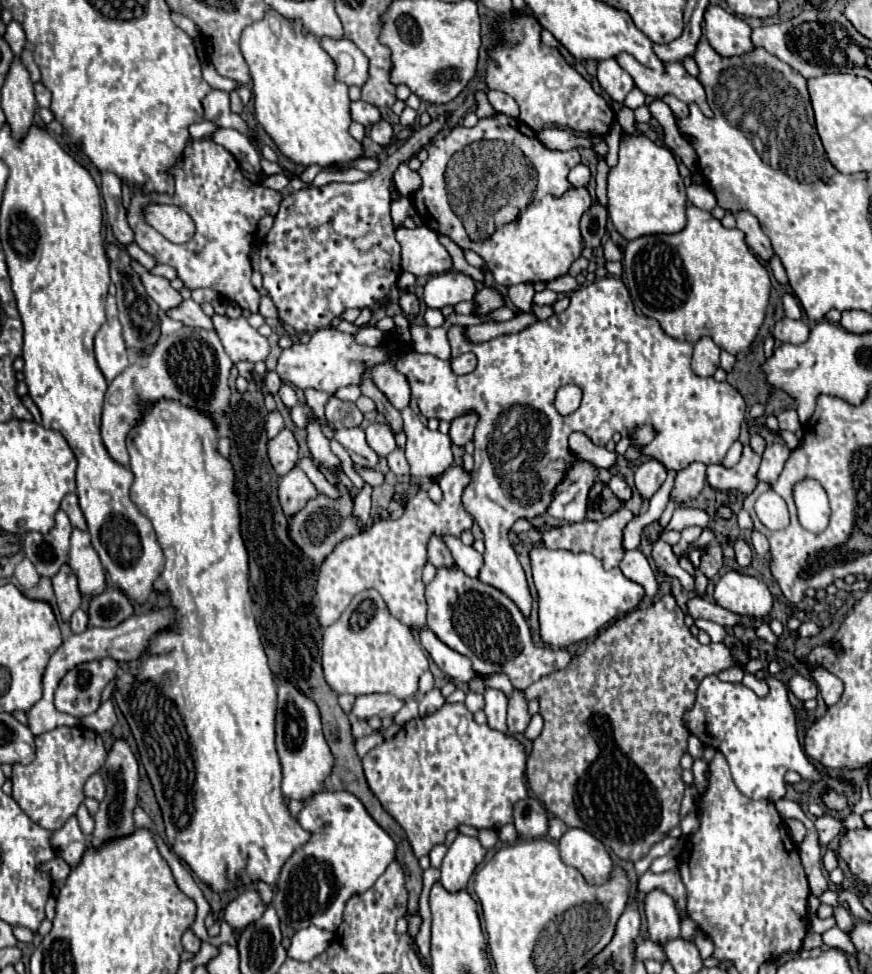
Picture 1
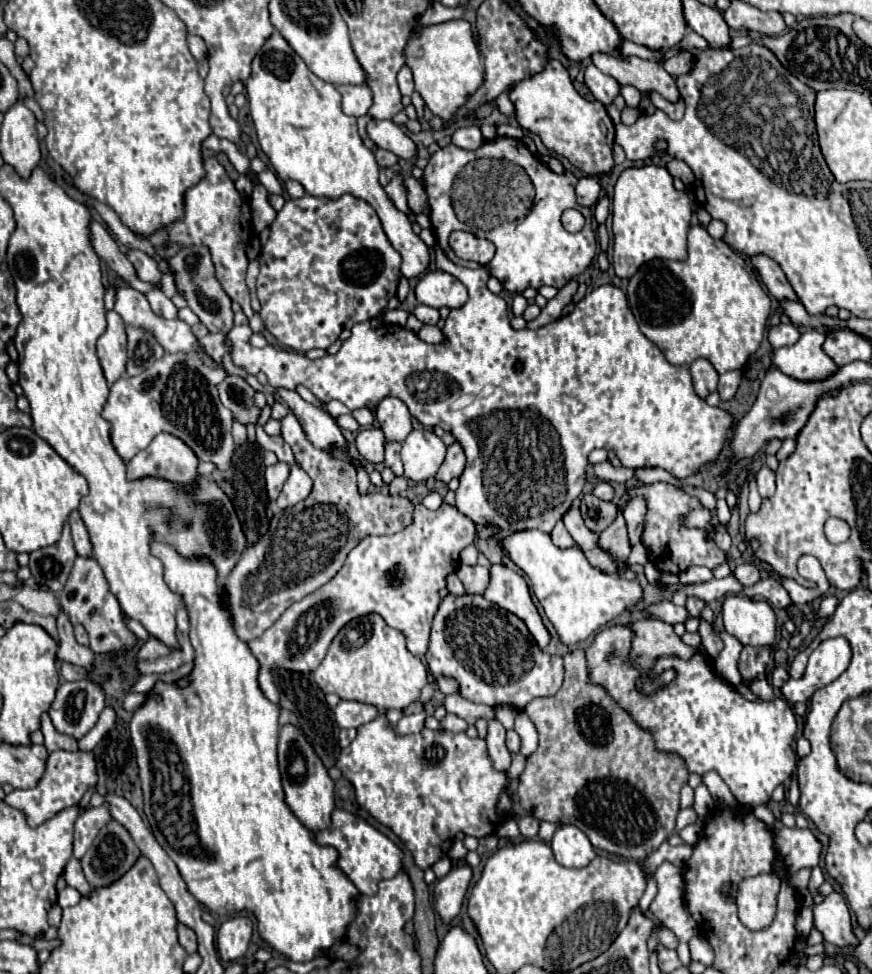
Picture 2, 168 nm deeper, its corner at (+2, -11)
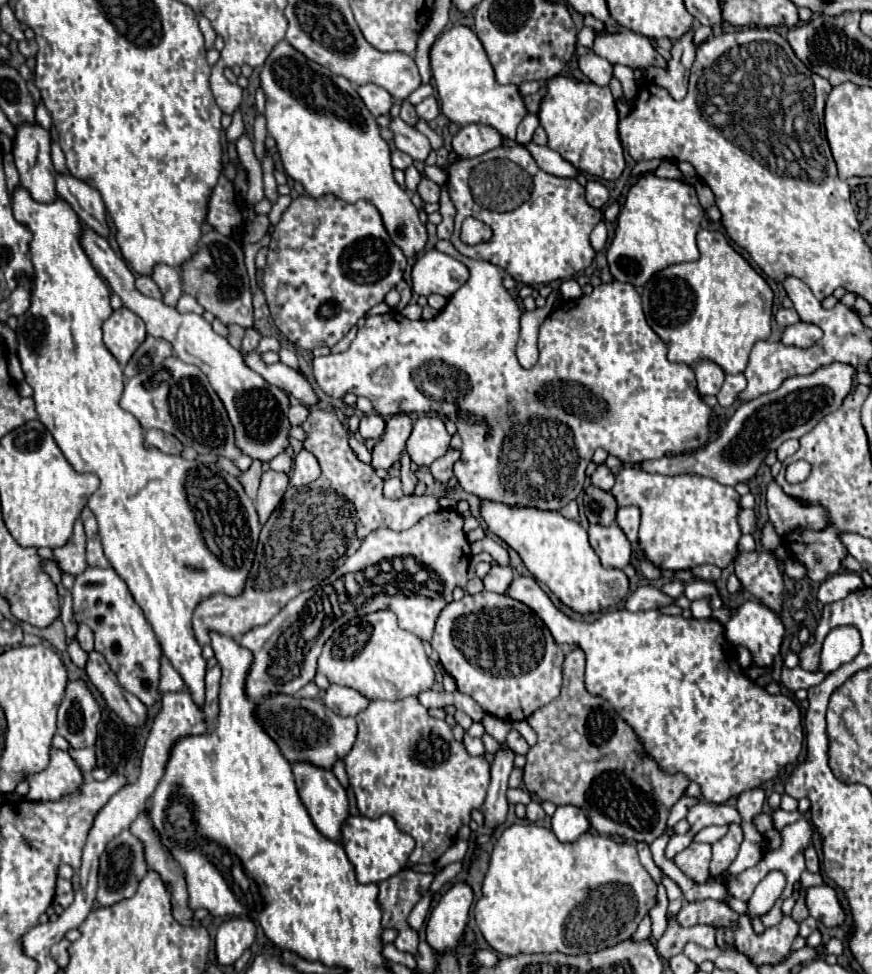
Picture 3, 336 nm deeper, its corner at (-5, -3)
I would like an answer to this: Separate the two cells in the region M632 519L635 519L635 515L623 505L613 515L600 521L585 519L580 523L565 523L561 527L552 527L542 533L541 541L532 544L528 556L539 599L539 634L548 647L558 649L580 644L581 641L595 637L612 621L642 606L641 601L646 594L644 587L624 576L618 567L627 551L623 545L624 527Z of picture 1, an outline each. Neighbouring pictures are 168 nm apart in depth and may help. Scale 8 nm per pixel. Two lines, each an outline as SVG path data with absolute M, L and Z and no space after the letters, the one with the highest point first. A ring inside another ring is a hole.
M621 506L617 512L600 521L585 519L580 523L565 523L561 527L552 527L542 533L541 542L547 548L566 549L570 552L589 552L599 558L604 569L616 568L619 566L624 553L627 551L623 545L623 531L635 515L626 506Z
M539 541L532 544L528 556L530 556L532 578L539 599L539 634L548 647L558 649L568 648L575 643L580 644L581 641L595 637L612 621L642 606L641 601L646 594L644 587L624 576L619 567L604 569L601 560L589 552L574 553L566 549L551 549Z

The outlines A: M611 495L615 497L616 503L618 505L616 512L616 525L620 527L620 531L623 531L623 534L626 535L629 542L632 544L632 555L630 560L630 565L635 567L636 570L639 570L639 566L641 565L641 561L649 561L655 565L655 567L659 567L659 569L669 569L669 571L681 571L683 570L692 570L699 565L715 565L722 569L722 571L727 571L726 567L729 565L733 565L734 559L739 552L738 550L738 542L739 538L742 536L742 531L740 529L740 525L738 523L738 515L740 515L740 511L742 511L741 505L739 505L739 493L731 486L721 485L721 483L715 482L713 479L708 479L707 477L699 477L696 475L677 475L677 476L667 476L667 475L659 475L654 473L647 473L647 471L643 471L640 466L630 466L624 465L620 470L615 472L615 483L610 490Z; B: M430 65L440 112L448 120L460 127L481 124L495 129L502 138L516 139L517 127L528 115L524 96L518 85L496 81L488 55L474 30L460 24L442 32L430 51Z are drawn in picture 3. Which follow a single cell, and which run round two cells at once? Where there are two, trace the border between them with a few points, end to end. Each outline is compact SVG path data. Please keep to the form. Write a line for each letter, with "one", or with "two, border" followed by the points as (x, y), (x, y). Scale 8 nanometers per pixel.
A: two, border (618, 508), (633, 505), (639, 511), (637, 538), (633, 547)
B: one

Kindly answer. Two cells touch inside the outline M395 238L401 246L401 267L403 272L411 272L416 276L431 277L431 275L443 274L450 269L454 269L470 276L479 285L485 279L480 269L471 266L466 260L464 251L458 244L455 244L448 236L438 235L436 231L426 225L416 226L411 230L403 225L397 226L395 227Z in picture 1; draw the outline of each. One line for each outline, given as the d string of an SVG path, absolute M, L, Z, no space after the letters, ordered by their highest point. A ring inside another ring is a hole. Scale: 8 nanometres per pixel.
M403 225L395 227L395 238L401 246L403 272L416 276L443 274L453 269L448 251L438 240L438 234L426 225L411 230Z
M443 234L438 235L438 240L448 251L454 270L458 270L458 272L463 272L463 274L470 276L470 278L475 280L475 283L479 285L483 283L485 279L483 273L480 269L470 265L465 258L464 251L458 246L458 244L455 244L451 238L448 238L448 236L444 236Z

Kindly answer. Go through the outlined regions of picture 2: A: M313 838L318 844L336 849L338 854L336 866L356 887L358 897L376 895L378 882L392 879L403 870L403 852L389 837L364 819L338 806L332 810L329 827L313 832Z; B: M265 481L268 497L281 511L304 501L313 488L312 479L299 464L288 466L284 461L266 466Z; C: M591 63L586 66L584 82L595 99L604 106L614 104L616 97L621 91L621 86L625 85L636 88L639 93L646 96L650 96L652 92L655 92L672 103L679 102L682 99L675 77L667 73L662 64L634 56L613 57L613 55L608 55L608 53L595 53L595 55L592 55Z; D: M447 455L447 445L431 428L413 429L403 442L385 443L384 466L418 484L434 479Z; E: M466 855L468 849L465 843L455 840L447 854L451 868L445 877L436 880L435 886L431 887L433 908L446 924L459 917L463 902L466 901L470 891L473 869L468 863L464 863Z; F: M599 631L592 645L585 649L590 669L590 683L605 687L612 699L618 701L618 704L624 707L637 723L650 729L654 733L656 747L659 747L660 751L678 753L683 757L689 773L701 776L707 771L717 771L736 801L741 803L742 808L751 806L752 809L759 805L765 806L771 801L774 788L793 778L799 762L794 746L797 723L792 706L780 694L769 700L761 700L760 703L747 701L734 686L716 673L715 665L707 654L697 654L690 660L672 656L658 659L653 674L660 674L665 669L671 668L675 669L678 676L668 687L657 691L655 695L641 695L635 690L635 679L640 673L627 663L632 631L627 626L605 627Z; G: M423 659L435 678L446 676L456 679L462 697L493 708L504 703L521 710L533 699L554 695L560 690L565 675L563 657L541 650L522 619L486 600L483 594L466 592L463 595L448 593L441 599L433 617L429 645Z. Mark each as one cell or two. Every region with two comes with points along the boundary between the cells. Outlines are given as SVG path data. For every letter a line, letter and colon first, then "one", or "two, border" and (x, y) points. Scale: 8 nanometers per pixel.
A: one
B: two, border (291, 466), (289, 475), (274, 500)
C: two, border (592, 64), (612, 76), (621, 85)
D: two, border (401, 442), (400, 460), (403, 475)
E: one
F: one
G: one

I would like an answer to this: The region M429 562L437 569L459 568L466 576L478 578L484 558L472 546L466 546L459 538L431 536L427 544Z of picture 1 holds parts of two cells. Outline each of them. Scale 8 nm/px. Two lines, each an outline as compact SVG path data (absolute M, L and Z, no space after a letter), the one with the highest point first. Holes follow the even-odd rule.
M437 536L430 537L429 544L427 544L427 556L429 562L437 569L456 567L452 553L444 544L443 539Z
M444 536L443 542L452 553L456 567L470 578L478 578L484 558L472 546L466 546L459 538Z

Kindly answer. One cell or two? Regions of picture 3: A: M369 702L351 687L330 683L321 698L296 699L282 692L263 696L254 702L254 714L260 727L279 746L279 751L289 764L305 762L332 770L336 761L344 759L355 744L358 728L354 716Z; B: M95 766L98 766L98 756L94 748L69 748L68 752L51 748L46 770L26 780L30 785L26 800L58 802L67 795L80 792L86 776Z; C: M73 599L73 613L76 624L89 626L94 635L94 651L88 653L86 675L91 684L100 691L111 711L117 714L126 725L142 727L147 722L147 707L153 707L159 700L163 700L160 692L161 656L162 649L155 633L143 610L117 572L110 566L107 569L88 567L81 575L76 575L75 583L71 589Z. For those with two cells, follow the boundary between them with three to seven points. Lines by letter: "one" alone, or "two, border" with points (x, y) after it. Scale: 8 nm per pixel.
A: two, border (321, 698), (321, 701), (337, 714), (353, 717)
B: two, border (68, 752), (76, 764), (85, 776)
C: two, border (94, 650), (103, 657), (118, 682), (146, 707)

